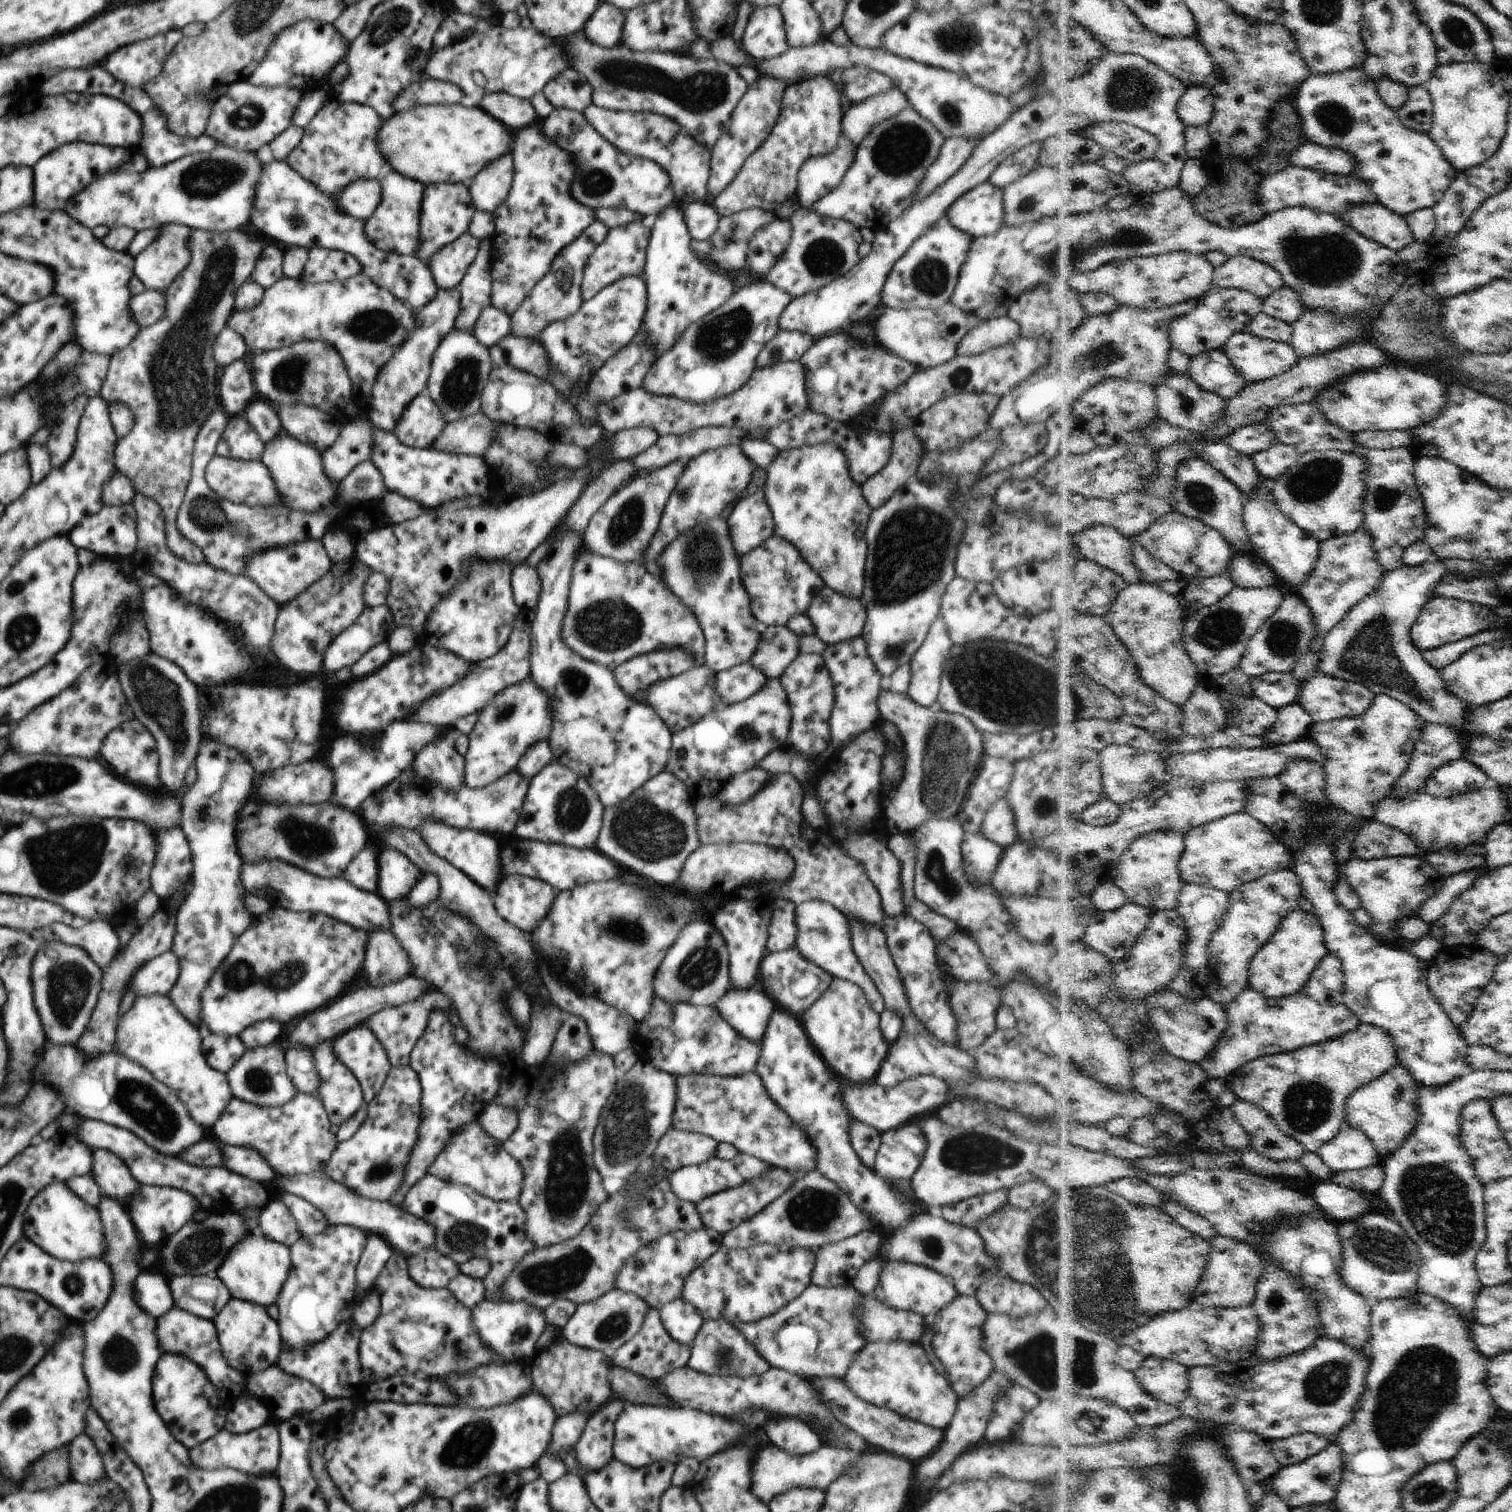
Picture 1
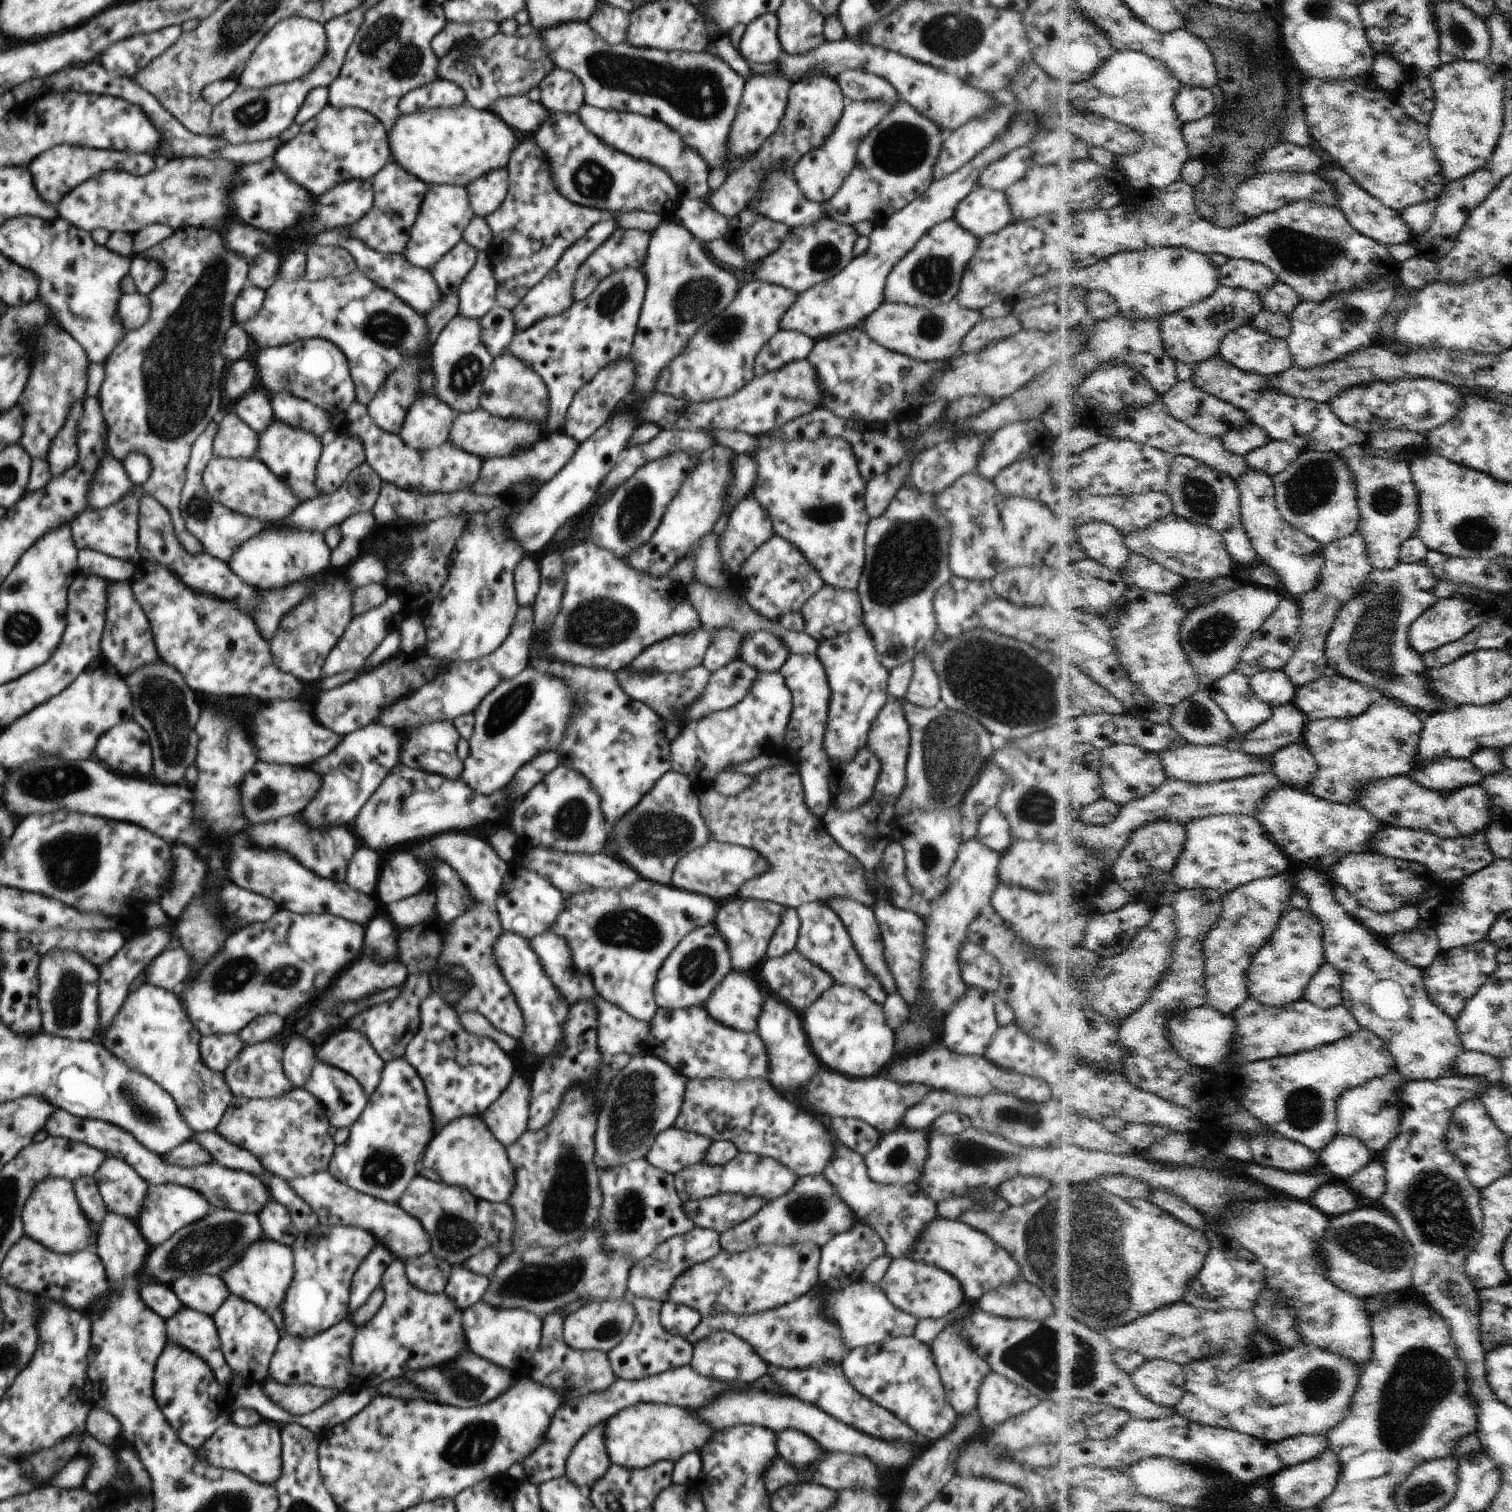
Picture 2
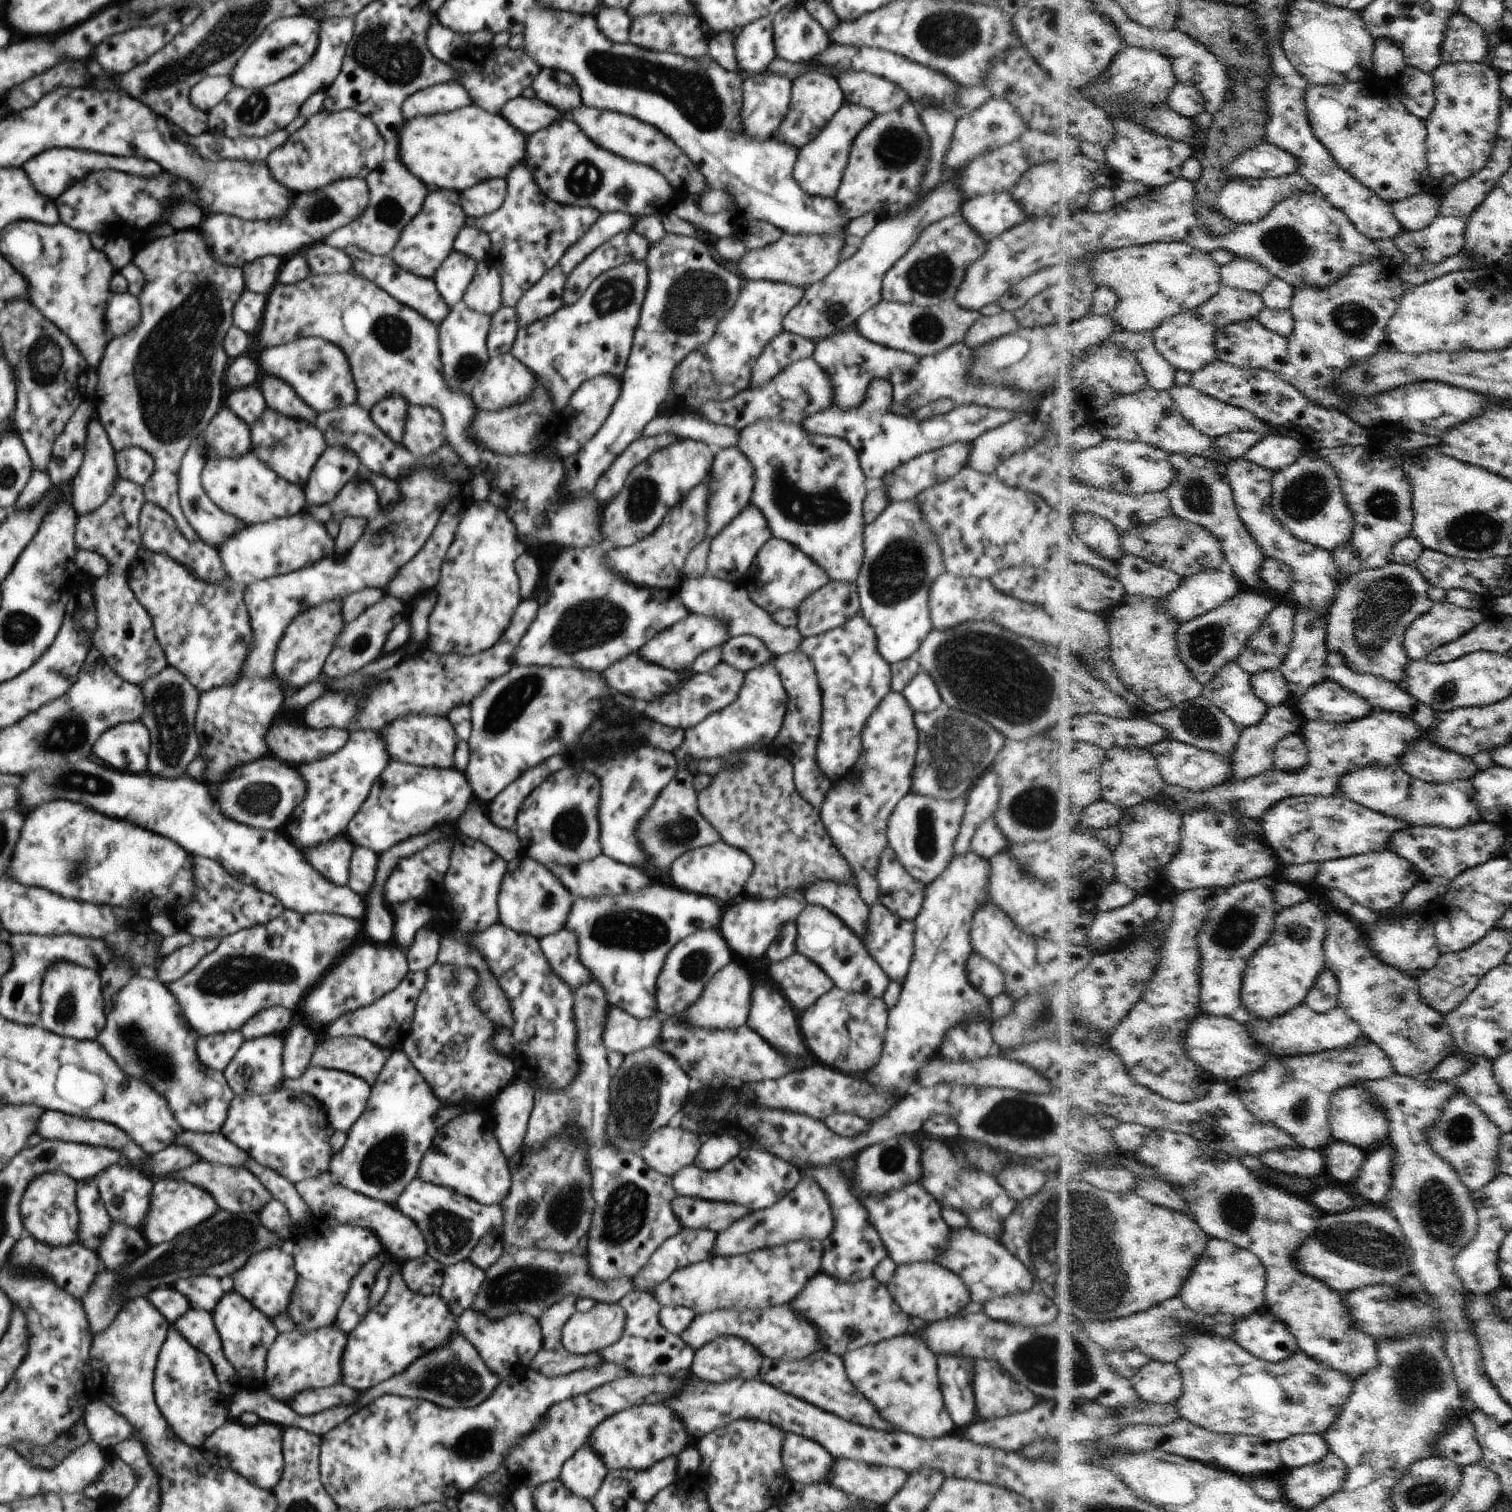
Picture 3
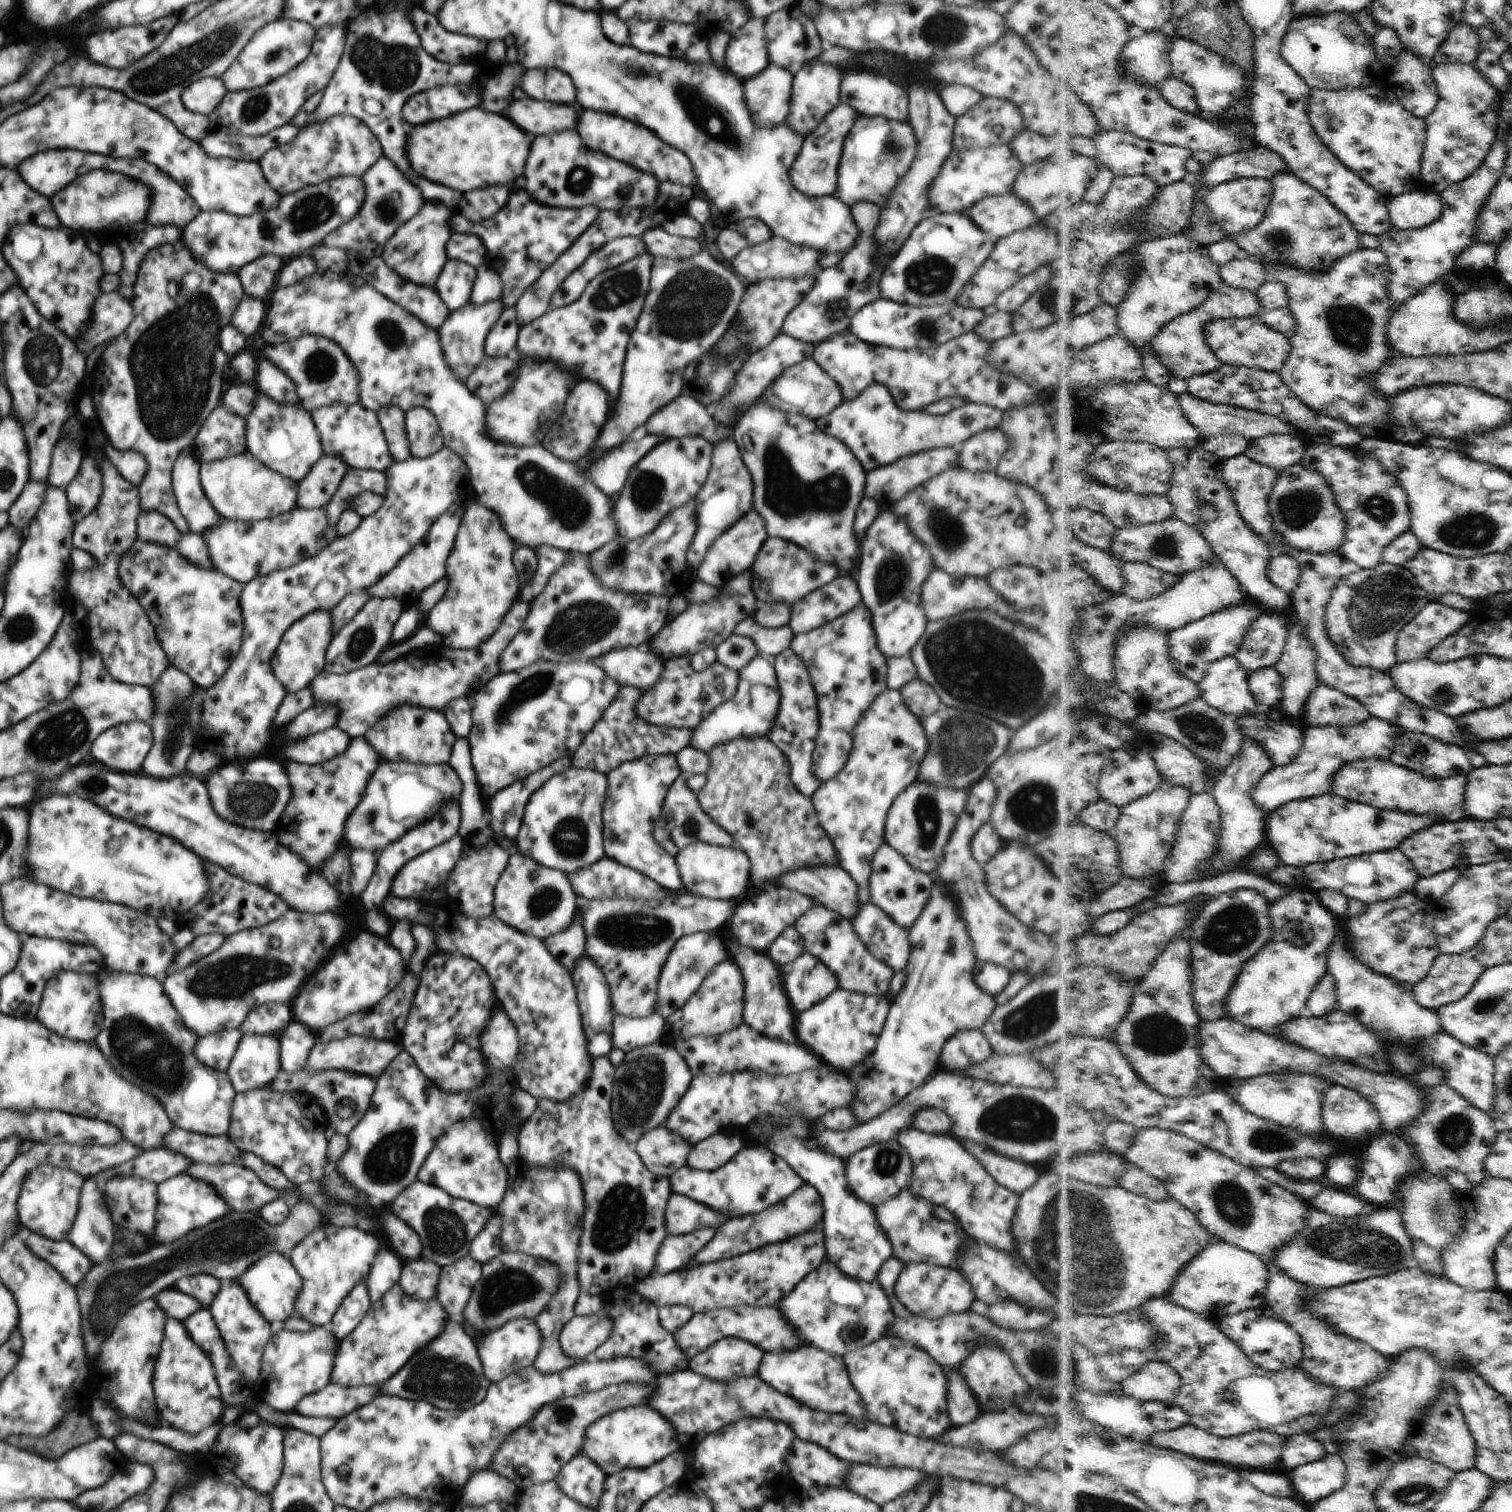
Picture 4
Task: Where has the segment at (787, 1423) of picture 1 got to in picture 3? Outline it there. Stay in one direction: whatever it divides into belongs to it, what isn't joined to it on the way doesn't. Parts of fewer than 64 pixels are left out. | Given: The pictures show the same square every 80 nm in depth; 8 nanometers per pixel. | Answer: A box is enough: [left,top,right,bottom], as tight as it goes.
[782,1434,833,1485]

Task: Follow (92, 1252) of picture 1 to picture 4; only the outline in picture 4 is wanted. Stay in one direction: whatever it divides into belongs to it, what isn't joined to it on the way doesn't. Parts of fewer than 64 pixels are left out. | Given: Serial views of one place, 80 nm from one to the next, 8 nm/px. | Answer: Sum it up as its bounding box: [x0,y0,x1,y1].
[17,1165,85,1240]

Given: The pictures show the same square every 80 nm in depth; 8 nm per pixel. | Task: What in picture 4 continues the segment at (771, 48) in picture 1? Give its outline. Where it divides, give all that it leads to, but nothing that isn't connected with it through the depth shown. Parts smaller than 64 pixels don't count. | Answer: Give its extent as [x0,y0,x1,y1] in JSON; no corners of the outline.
[724,18,770,81]

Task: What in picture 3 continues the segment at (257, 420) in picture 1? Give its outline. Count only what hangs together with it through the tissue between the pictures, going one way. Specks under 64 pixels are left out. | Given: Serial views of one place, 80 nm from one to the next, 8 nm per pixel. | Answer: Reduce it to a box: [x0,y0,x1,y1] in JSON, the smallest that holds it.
[224,386,267,427]

